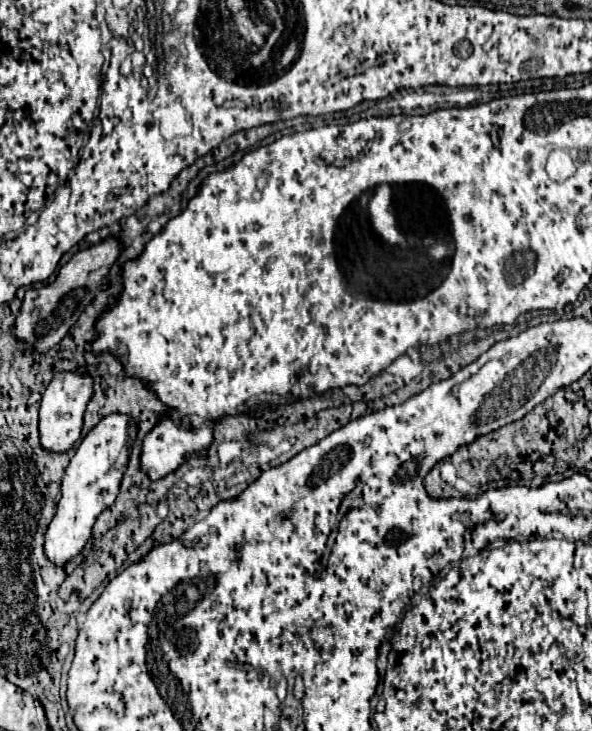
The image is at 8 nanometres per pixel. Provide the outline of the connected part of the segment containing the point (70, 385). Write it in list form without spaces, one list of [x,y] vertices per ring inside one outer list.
[[[73,370],[73,372],[57,372],[49,382],[41,410],[39,410],[39,432],[41,432],[41,446],[53,452],[69,450],[81,436],[83,428],[83,414],[87,404],[93,398],[93,378],[87,370]]]

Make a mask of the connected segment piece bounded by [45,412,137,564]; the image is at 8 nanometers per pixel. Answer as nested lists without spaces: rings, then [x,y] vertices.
[[[109,414],[105,416],[79,444],[77,454],[71,458],[63,484],[61,484],[61,500],[57,504],[55,518],[49,524],[45,534],[45,556],[55,564],[63,564],[79,554],[91,536],[91,526],[95,518],[113,504],[119,494],[121,480],[125,476],[131,448],[137,438],[137,422],[127,414]]]

